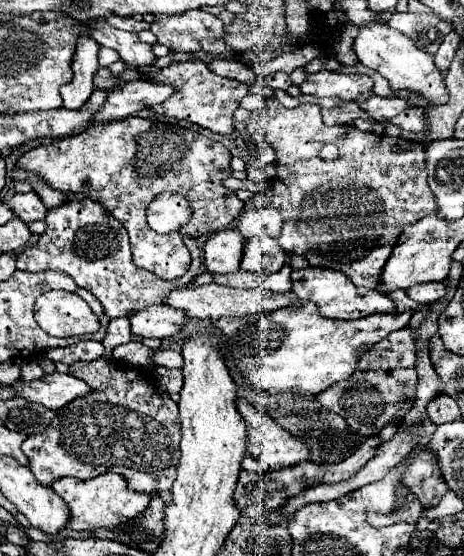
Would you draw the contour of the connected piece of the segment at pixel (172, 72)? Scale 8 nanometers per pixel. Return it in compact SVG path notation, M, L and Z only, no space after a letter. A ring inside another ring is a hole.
M192 59L192 61L172 61L168 67L160 69L160 73L150 79L154 83L172 85L176 91L172 97L168 97L162 105L152 105L150 109L158 115L166 115L172 119L182 119L194 125L200 125L204 129L210 129L214 133L228 135L234 131L234 111L238 109L238 103L244 95L248 95L248 87L240 81L226 79L210 71L210 67L204 61Z

